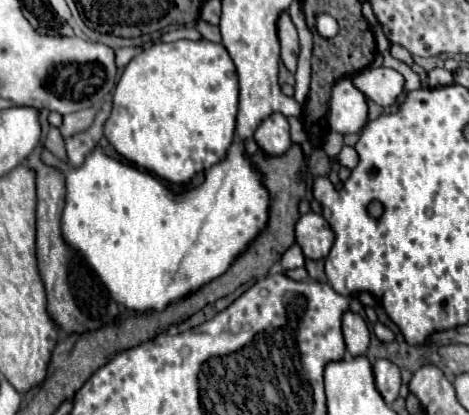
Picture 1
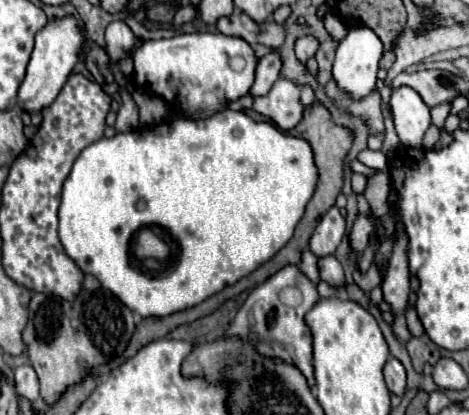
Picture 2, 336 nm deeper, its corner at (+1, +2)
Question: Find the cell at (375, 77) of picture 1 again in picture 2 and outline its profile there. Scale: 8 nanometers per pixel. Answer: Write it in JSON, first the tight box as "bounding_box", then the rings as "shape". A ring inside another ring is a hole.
{"bounding_box":[390,87,432,147],"shape":[[[400,87],[390,97],[396,133],[404,147],[422,147],[424,133],[432,125],[430,107],[412,87]]]}

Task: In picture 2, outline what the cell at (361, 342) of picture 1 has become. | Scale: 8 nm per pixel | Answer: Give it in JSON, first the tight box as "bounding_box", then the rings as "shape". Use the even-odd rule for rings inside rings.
{"bounding_box":[318,255,344,285],"shape":[[[334,255],[318,257],[318,269],[320,269],[320,279],[330,283],[330,285],[342,285],[344,283],[344,271],[342,265]]]}

